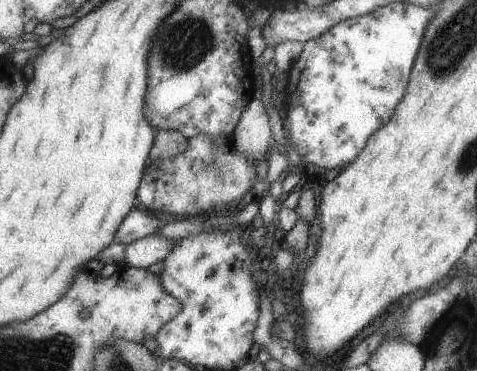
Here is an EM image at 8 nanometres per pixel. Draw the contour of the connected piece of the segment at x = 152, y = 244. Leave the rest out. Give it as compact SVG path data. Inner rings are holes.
M152 234L140 238L126 246L123 266L148 268L153 263L164 261L174 247L176 240L168 240L162 235Z

